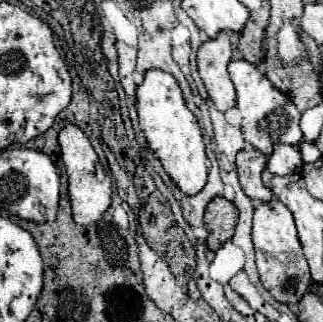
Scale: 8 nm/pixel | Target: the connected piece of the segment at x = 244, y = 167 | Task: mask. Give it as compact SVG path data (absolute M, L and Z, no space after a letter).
M247 146L237 154L239 184L251 200L269 202L273 196L269 188L265 188L261 182L261 172L265 170L265 162L267 162L267 156L263 152L257 152L257 148L253 146Z

